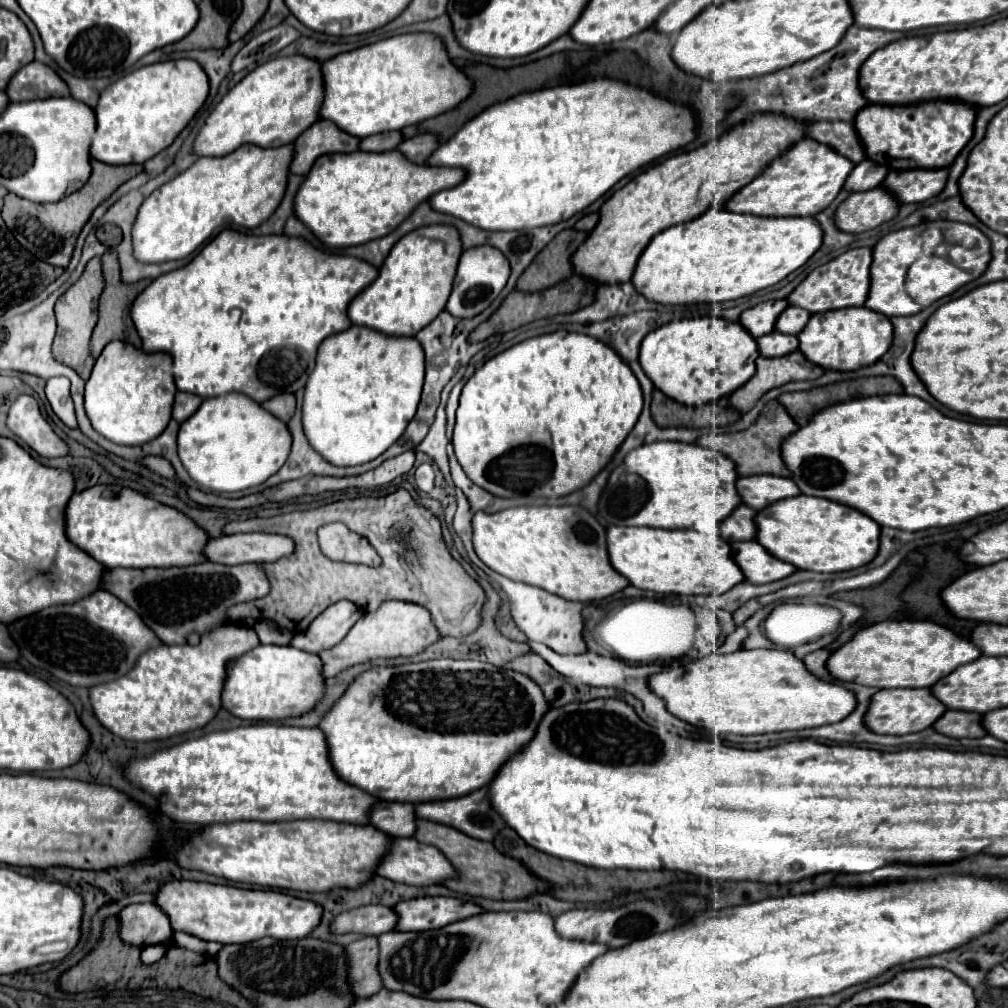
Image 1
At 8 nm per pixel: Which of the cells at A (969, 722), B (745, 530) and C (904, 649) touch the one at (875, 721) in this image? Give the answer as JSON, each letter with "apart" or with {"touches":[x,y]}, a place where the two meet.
{"A":{"touches":[939,719]},"B":"apart","C":{"touches":[903,687]}}

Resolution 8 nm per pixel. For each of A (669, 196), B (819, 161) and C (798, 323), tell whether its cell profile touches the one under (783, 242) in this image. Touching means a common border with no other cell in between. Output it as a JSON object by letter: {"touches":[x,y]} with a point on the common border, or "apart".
{"A":{"touches":[666,229]},"B":{"touches":[763,216]},"C":"apart"}

